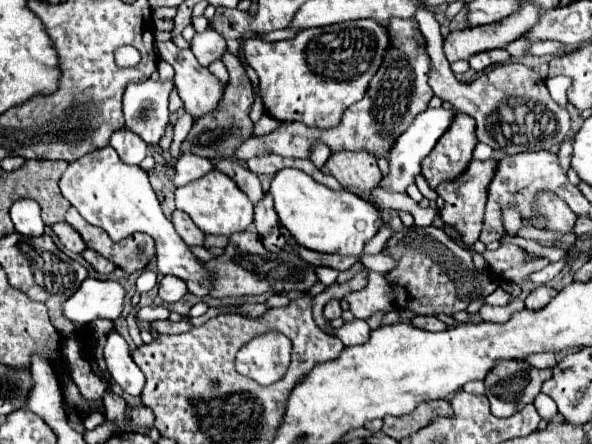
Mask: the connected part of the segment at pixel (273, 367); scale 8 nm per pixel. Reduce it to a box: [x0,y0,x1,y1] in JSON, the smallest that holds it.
[235,332,291,386]

